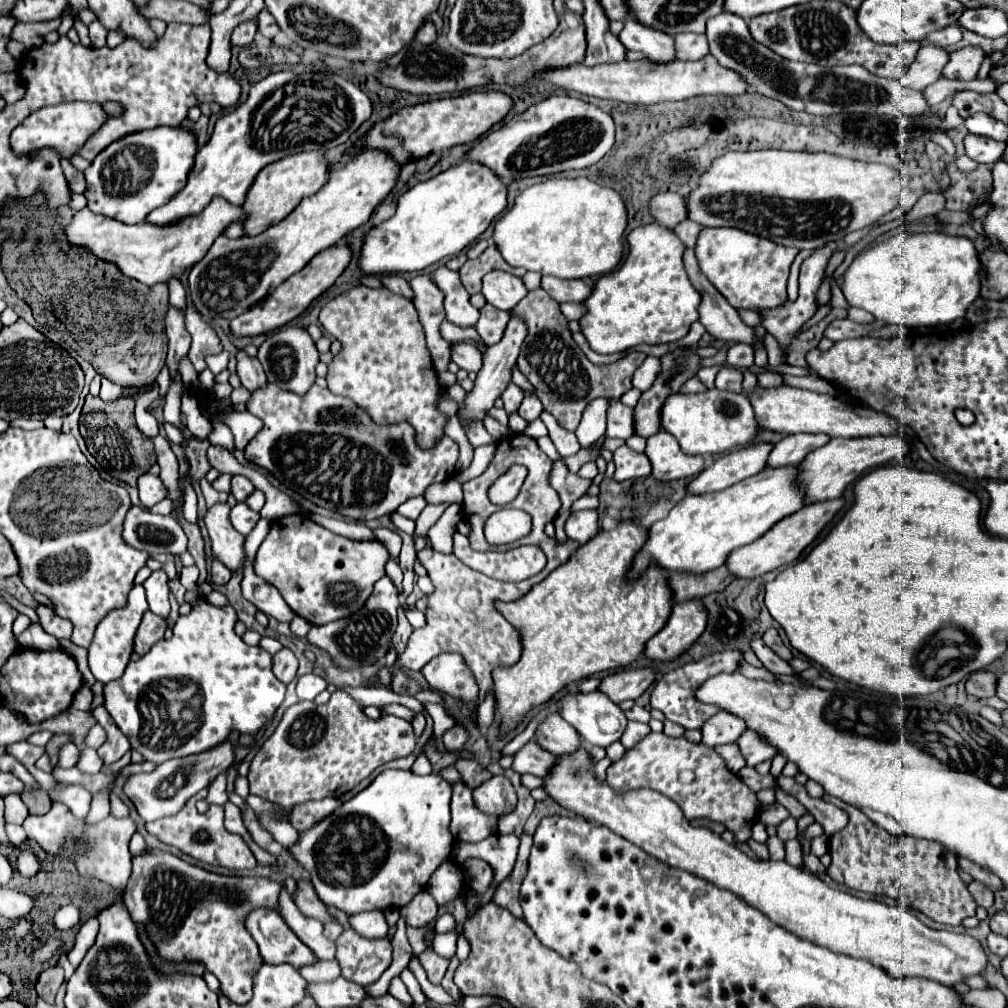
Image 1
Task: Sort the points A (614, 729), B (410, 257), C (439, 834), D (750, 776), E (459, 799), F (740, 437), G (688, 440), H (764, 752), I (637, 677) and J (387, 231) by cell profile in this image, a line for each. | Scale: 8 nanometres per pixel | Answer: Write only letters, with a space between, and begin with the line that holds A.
A
B J
C
D
E
F G
H
I

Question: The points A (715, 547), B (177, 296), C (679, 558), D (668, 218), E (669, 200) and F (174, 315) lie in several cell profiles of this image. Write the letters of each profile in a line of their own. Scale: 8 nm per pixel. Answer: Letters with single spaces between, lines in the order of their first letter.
A C
B
D E
F

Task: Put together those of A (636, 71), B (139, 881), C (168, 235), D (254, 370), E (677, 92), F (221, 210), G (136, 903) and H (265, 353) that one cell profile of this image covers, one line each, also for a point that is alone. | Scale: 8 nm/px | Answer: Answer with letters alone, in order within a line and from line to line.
A E
B G
C F
D
H

